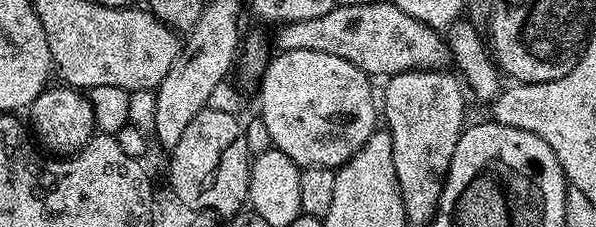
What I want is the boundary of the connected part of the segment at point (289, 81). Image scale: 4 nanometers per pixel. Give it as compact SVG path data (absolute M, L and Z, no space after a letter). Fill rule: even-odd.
M311 49L283 51L268 60L264 75L260 76L261 111L270 144L276 150L287 153L298 167L342 167L355 157L363 145L379 127L379 107L373 104L373 87L370 76L343 61L343 57L331 57L331 53L315 53Z

